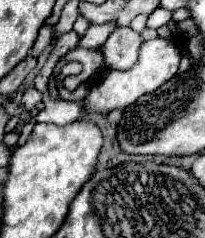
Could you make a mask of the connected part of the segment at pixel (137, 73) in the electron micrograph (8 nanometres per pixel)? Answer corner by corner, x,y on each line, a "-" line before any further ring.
160,36
146,40
140,48
138,62
126,72
102,70
98,84
90,90
90,94
82,100
82,104
90,112
110,112
114,108
126,108
132,102
136,102
142,94
154,92
158,86
162,86
166,80
170,80
178,72
180,58
182,58
182,44
180,42
166,40
166,38
160,38

